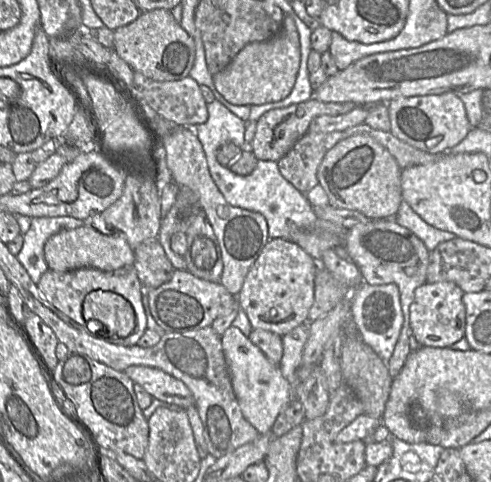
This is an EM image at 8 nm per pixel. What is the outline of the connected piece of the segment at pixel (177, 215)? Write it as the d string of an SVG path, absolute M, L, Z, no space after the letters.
M180 187L176 200L162 218L158 240L176 270L187 270L184 257L176 254L170 245L171 236L176 232L186 232L195 217L201 213L198 196L188 187Z

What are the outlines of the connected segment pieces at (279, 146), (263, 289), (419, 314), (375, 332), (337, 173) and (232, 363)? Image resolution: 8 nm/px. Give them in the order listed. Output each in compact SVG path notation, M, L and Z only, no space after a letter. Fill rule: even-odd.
M313 96L301 103L269 110L256 121L256 131L250 144L250 150L257 160L277 162L309 131L309 125L314 118L321 115L342 115L353 110L356 106L357 104L353 102L322 102Z
M270 238L249 269L236 296L253 329L284 336L295 327L308 323L317 270L318 262L299 245L284 238Z
M454 282L424 283L414 293L409 308L412 336L420 346L449 348L465 336L466 311L462 298L465 293Z
M362 282L351 292L350 316L357 326L361 340L387 364L401 334L404 321L398 286L393 283L370 285Z
M353 135L329 149L318 170L318 184L326 192L329 205L355 210L369 219L393 219L403 201L401 167L381 144L368 135Z
M229 327L221 336L221 344L243 417L259 435L270 433L277 416L293 397L291 384L284 378L279 367L272 364L239 328Z

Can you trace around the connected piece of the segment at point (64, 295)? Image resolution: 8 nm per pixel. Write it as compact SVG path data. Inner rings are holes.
M125 265L123 267L108 271L96 268L79 268L67 272L58 272L48 269L41 276L37 286L45 299L58 310L63 312L79 325L85 327L91 334L103 338L110 343L122 346L136 345L145 330L148 329L145 309L143 306L144 286L139 280L137 271L133 265ZM94 290L111 291L123 296L130 302L135 312L136 326L129 336L125 338L111 336L101 322L97 320L85 320L82 314L82 304L86 295Z

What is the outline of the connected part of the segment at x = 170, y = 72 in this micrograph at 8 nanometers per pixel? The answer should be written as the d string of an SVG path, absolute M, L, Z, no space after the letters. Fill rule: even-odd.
M170 10L141 12L133 22L113 31L113 48L134 72L155 81L175 81L189 76L195 61L194 39L175 21Z

